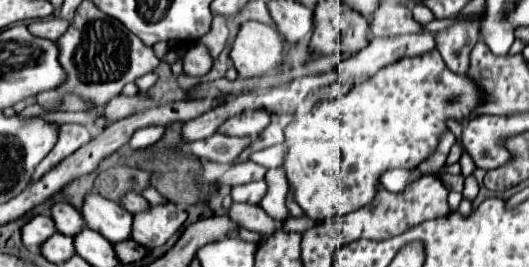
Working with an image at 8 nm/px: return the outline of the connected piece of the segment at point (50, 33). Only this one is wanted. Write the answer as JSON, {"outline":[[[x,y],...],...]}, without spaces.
{"outline":[[[49,18],[49,20],[35,20],[29,24],[29,30],[35,36],[45,36],[49,40],[57,40],[61,38],[61,34],[65,34],[65,30],[69,28],[69,20],[63,18]]]}

